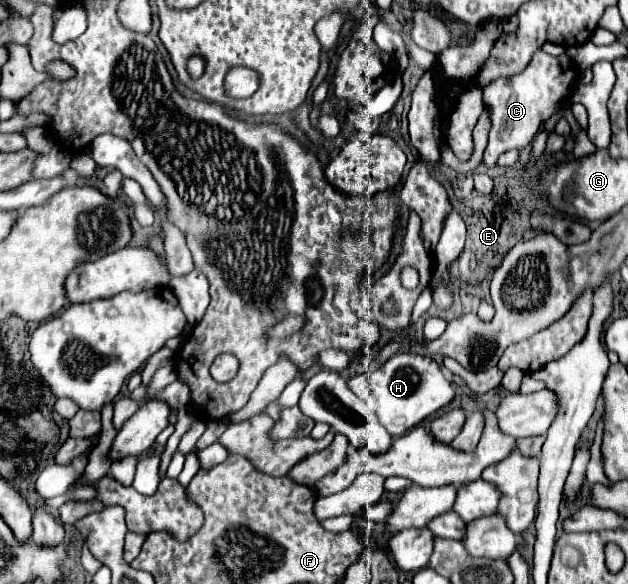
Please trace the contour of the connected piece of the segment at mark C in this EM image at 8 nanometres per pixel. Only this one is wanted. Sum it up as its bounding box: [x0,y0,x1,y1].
[484,51,578,167]

